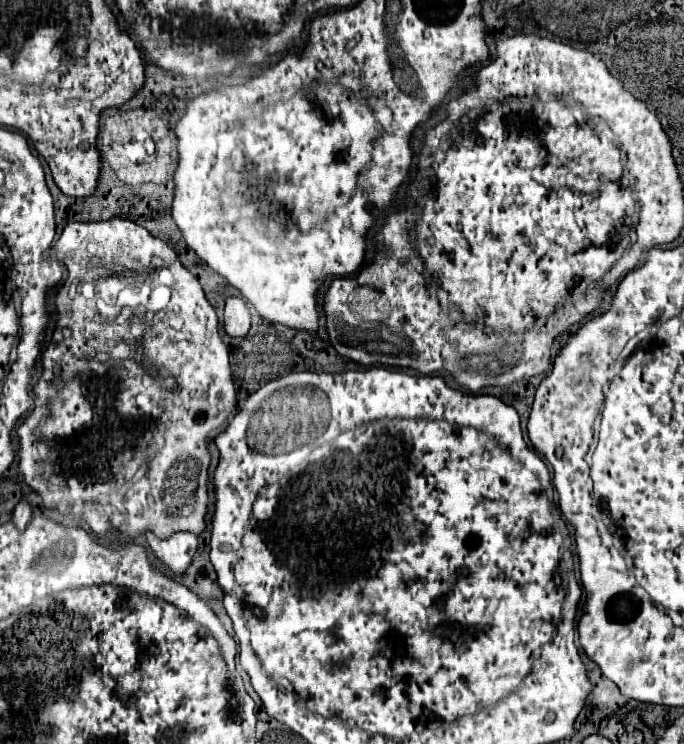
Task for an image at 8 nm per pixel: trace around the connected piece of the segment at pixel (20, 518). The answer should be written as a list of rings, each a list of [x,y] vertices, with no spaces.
[[[21,501],[15,511],[13,511],[13,517],[11,517],[11,523],[19,529],[19,531],[25,531],[27,523],[31,521],[31,507],[27,501]]]

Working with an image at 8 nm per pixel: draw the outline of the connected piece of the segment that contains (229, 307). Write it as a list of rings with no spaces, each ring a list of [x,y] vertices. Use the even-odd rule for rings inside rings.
[[[241,297],[225,299],[225,331],[231,337],[245,337],[251,327],[251,315]]]

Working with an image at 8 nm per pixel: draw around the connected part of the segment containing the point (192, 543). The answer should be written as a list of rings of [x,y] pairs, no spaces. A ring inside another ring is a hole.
[[[147,533],[147,543],[157,561],[171,575],[185,575],[197,551],[197,537],[191,533],[175,533],[165,541]]]

